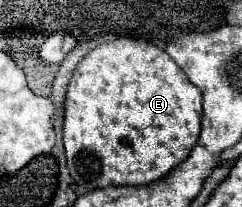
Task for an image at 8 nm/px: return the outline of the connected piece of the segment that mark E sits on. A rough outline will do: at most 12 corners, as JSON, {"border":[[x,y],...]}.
{"border":[[100,44],[66,90],[86,190],[190,154],[202,94],[162,48]]}

